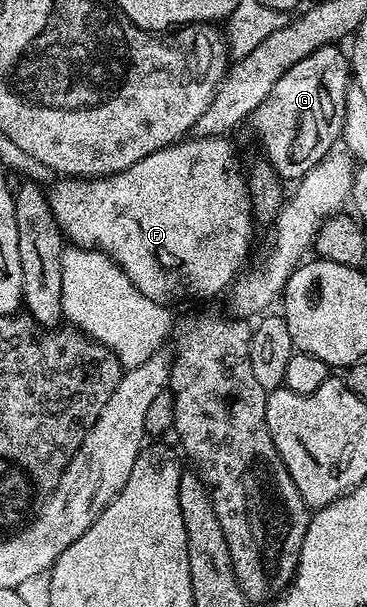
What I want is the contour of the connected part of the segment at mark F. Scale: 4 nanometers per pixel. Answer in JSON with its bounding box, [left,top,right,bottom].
[49,135,257,305]

